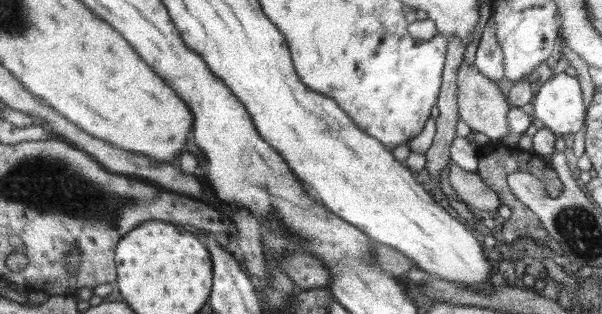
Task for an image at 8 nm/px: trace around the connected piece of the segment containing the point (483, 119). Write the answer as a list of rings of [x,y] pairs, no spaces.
[[[463,61],[457,69],[458,117],[473,131],[485,134],[491,142],[501,142],[512,135],[508,114],[511,104],[503,95],[497,83],[483,75],[474,65]]]

